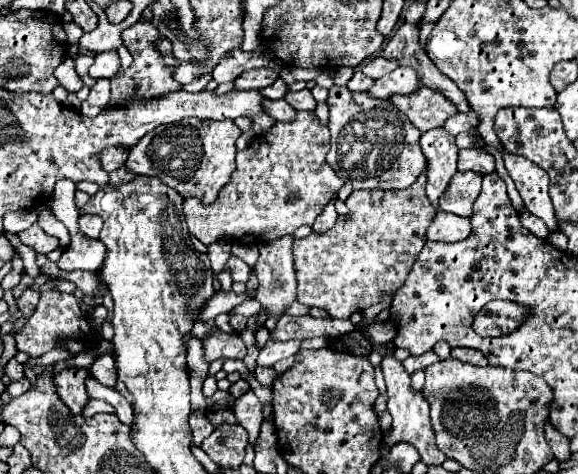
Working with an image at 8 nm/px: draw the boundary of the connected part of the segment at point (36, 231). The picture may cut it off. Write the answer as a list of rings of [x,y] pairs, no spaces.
[[[35,222],[31,228],[19,232],[19,240],[21,240],[25,246],[33,248],[37,254],[47,254],[47,252],[51,252],[51,250],[57,248],[57,238],[47,236],[37,222]]]

